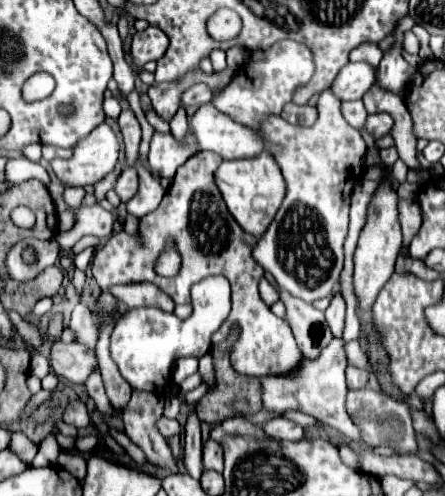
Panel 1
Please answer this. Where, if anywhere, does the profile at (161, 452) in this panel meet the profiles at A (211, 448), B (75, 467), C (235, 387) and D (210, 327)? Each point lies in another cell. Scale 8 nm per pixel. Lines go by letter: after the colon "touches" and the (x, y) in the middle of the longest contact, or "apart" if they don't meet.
A: apart
B: apart
C: apart
D: touches (149, 391)

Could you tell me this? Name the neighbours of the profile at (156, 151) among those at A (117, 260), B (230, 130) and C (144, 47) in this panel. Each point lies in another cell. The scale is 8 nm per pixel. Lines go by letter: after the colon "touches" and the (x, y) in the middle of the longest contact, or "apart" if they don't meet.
A: touches (184, 163)
B: touches (195, 138)
C: apart

